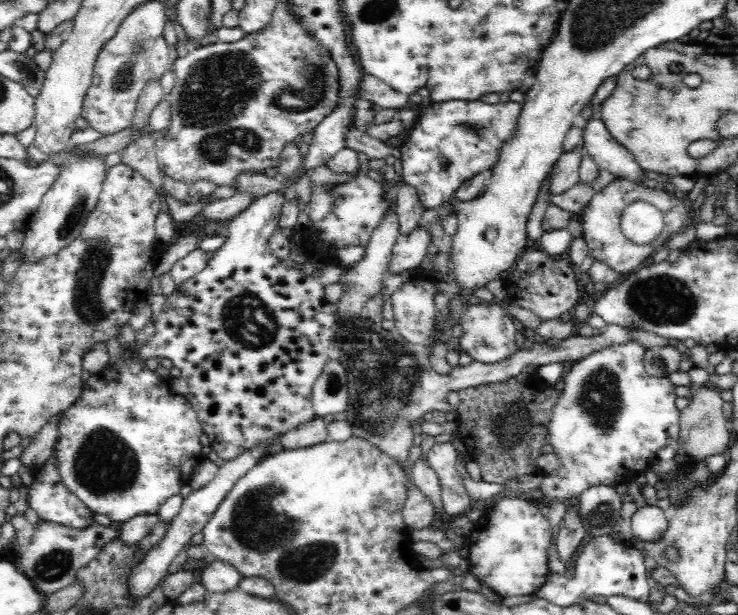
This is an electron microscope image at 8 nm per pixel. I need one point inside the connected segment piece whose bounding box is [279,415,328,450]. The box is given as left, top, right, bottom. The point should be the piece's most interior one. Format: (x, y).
(311, 433)

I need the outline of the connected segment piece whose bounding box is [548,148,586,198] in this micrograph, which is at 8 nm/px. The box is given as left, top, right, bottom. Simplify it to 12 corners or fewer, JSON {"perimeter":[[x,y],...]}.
{"perimeter":[[586,150],[564,152],[549,174],[551,197],[579,181]]}

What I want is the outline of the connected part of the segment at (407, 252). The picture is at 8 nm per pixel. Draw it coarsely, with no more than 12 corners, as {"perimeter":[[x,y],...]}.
{"perimeter":[[421,226],[394,243],[386,274],[420,271],[429,231]]}

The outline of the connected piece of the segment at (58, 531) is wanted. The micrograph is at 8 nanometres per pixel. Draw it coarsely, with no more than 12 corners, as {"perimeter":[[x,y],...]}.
{"perimeter":[[39,520],[17,565],[45,597],[118,536]]}

